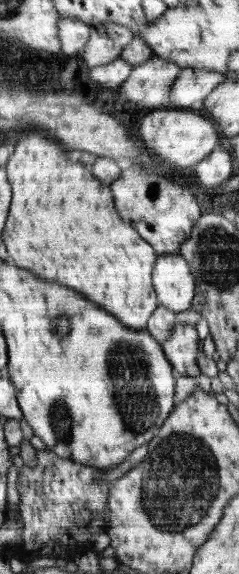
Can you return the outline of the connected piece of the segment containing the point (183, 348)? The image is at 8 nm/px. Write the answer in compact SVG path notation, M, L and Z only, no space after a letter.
M177 323L171 338L163 342L167 359L174 364L180 376L198 377L200 374L197 357L199 340L196 326Z

